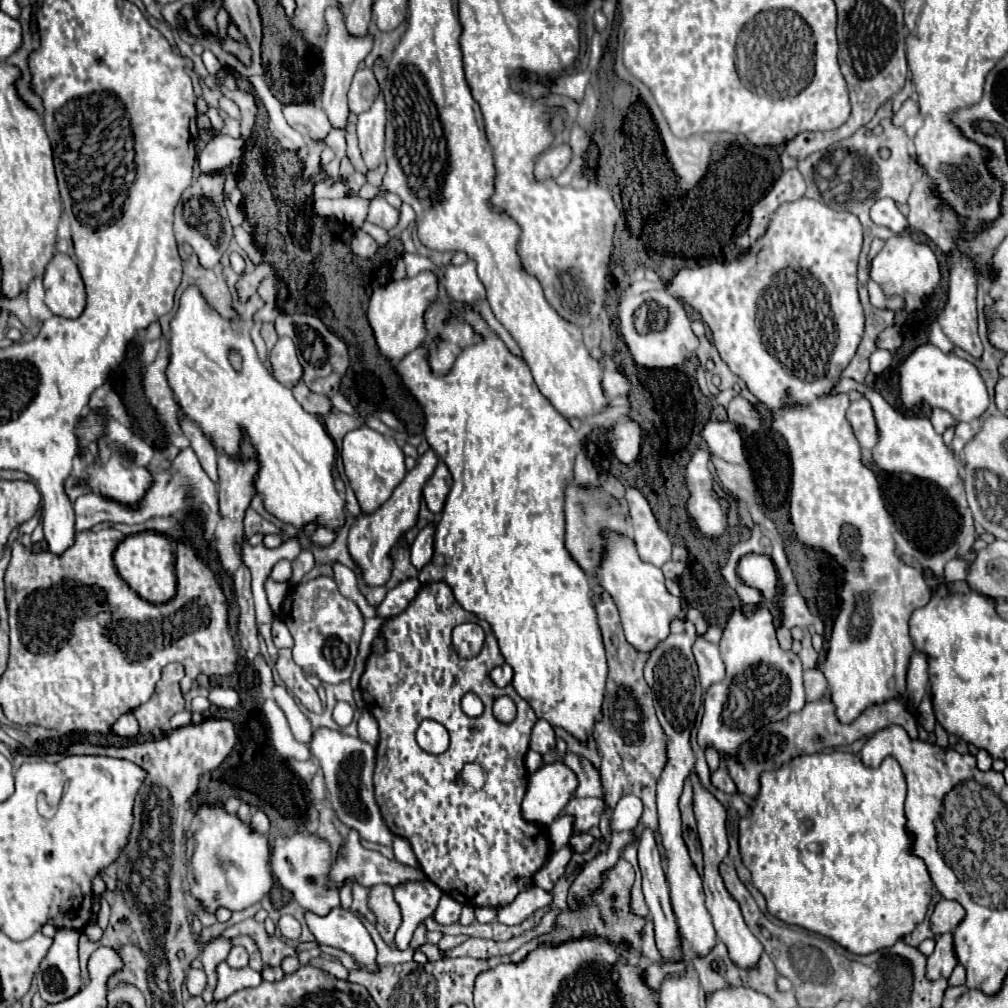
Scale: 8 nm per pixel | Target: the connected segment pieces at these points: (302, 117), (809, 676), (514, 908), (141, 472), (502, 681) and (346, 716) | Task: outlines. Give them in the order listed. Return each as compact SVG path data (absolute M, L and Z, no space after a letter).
M282 103L282 113L292 129L314 139L324 139L332 128L324 109L316 103Z
M808 669L804 671L804 687L806 687L806 699L818 701L828 691L828 681L824 679L824 673L820 669Z
M530 887L528 891L522 891L510 905L498 909L498 921L504 925L520 925L524 919L534 915L536 909L550 907L552 895L540 887Z
M114 453L106 465L88 465L86 483L92 491L124 505L136 505L150 487L150 481L152 475L144 467L122 467L118 453Z
M504 663L504 665L496 667L496 669L492 669L490 677L492 677L492 681L494 681L498 687L506 687L506 685L510 685L510 683L512 683L514 671L512 671L512 667L510 667L510 665L506 665L506 663Z
M338 701L336 703L336 707L334 707L334 713L332 713L332 717L334 717L334 721L340 725L340 727L346 727L352 719L354 719L354 705L350 705L350 703L346 703L346 701Z

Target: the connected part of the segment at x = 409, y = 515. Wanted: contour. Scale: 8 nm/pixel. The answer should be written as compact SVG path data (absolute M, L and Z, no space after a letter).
M426 451L426 455L422 455L418 459L418 465L412 471L408 471L404 481L394 489L390 499L386 503L382 503L374 513L362 513L360 517L356 517L354 525L350 527L348 551L350 551L352 561L360 567L362 581L368 587L386 585L386 581L390 579L390 575L392 575L390 551L396 545L396 541L404 535L404 531L408 531L416 523L418 509L420 509L422 487L424 487L426 479L432 475L436 463L438 463L438 459L436 459L434 451Z

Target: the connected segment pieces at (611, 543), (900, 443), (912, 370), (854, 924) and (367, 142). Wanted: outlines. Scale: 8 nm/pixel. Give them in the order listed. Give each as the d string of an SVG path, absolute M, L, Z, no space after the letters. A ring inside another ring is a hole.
M602 529L604 547L602 547L602 559L596 569L596 579L600 587L610 593L614 599L626 639L638 649L650 653L658 641L666 639L670 633L670 621L674 617L684 617L686 607L682 607L682 601L678 597L672 597L664 587L664 575L658 567L652 567L650 563L644 563L640 555L636 555L636 541L628 535L620 535L612 529Z
M840 379L834 387L832 393L848 393L850 389L858 389L862 395L866 395L872 403L874 415L876 415L876 423L878 423L878 431L880 431L880 439L878 445L874 447L874 461L880 469L890 471L890 473L900 473L906 471L914 477L920 479L928 479L934 481L936 485L940 485L942 490L947 491L960 481L960 457L948 449L944 445L942 435L938 435L932 427L932 423L926 417L918 417L918 415L904 415L900 411L896 411L892 405L888 405L882 395L874 389L868 389L862 383L856 383L852 379Z
M922 345L900 365L900 399L906 409L916 411L924 401L930 407L946 409L958 421L978 419L988 407L988 391L980 371L956 353L942 353L934 345Z
M830 751L830 753L798 755L774 771L764 771L764 775L760 775L760 793L756 797L756 805L752 813L740 821L740 855L742 855L742 863L752 873L754 885L766 897L770 915L778 917L784 923L798 925L808 931L830 937L838 945L858 955L868 955L884 947L892 947L900 937L910 935L914 927L920 925L926 917L926 911L928 911L928 905L934 893L934 885L930 881L930 875L922 859L910 855L910 837L904 829L906 827L904 799L906 799L906 781L904 781L898 761L892 757L886 757L880 767L872 769L872 767L864 767L860 757L854 753Z
M380 93L372 107L366 113L358 115L358 141L368 169L376 169L384 153L384 111L384 97Z

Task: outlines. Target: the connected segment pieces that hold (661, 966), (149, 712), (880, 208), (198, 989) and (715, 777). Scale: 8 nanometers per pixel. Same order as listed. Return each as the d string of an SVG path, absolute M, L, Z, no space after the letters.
M686 961L682 963L658 963L658 965L646 965L644 967L644 981L648 983L648 987L652 987L652 991L660 989L660 983L666 975L676 973L686 969Z
M170 663L164 667L162 679L156 683L154 695L144 705L132 711L142 731L152 731L154 727L166 725L172 715L184 709L186 703L180 691L182 677L184 669L180 663Z
M878 199L870 209L870 217L874 223L884 225L884 227L892 229L894 233L904 233L908 227L906 217L898 211L896 203L890 199Z
M188 969L188 971L186 971L186 977L188 977L188 991L190 991L192 995L200 995L200 993L206 989L206 985L208 985L204 971Z
M720 763L720 767L718 767L716 771L712 771L710 779L712 779L712 785L714 785L716 789L720 789L720 791L724 791L724 793L736 793L736 785L734 785L734 781L730 779L728 769L726 769L724 763Z

